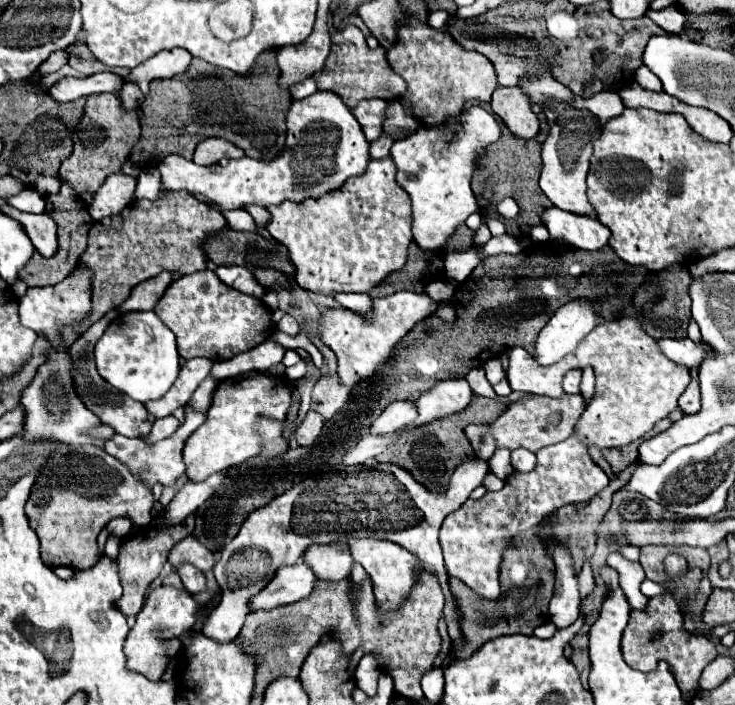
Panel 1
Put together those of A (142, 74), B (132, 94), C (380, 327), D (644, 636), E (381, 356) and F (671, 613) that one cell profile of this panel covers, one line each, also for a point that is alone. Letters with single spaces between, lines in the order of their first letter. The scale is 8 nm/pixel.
A
B
C E
D F

